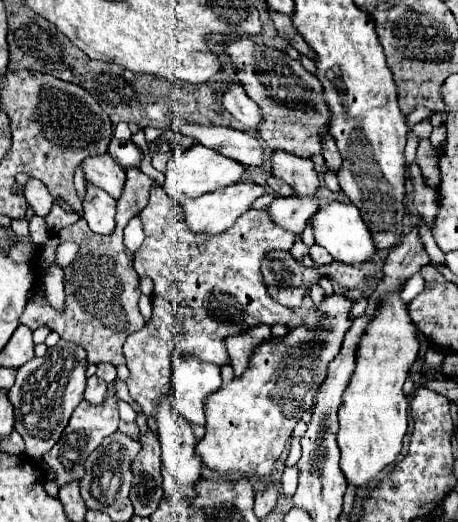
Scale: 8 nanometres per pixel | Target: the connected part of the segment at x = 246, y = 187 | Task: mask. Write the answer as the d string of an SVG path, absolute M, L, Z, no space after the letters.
M239 181L237 185L229 185L229 187L221 187L221 191L211 191L205 193L197 199L189 199L187 195L173 195L173 199L177 203L181 203L183 211L185 211L185 223L189 227L189 231L193 231L193 235L219 235L223 231L227 231L237 217L241 217L247 209L251 209L251 203L261 197L265 193L265 189L253 181Z

